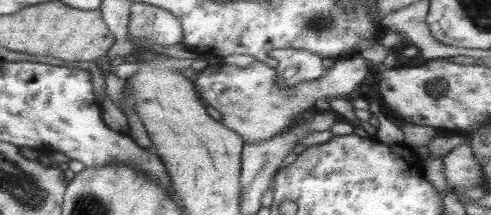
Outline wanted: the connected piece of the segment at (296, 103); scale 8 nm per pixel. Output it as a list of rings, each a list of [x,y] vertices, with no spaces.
[[[351,55],[338,59],[323,77],[310,82],[298,83],[293,87],[279,87],[276,84],[274,68],[265,63],[254,61],[246,67],[216,64],[199,66],[193,87],[204,106],[216,111],[218,121],[230,131],[240,135],[242,143],[260,143],[286,131],[296,123],[302,113],[307,116],[315,111],[314,103],[320,99],[347,98],[347,94],[356,90],[371,66],[360,56]]]

